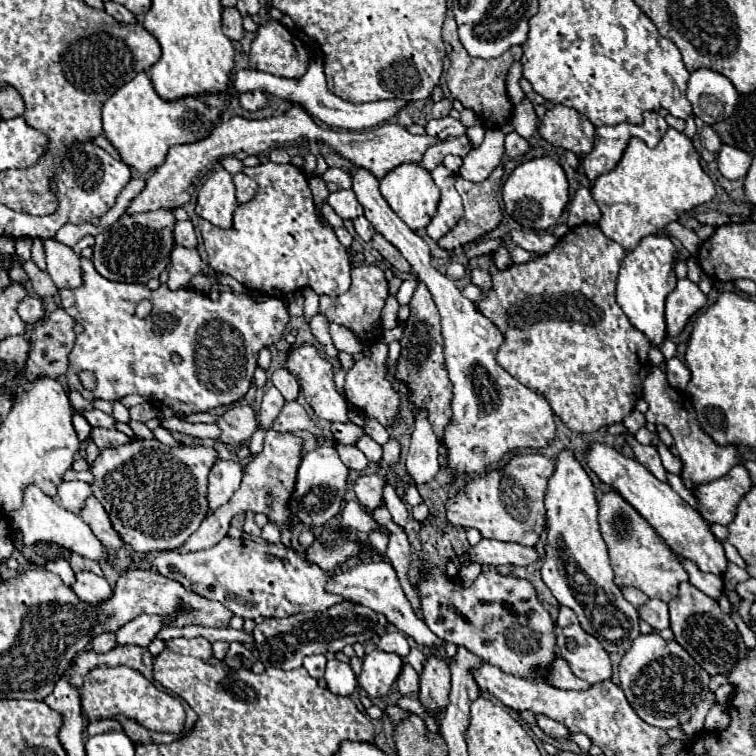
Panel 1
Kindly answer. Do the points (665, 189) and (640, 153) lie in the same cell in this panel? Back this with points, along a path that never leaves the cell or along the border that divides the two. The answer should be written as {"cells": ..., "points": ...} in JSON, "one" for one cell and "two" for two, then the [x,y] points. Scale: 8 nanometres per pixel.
{"cells":"one","points":[[651,168]]}

